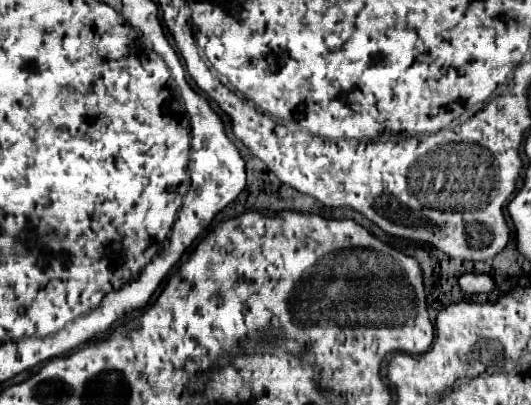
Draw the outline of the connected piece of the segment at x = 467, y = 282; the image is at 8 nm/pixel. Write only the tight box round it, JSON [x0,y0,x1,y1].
[458,273,494,293]

